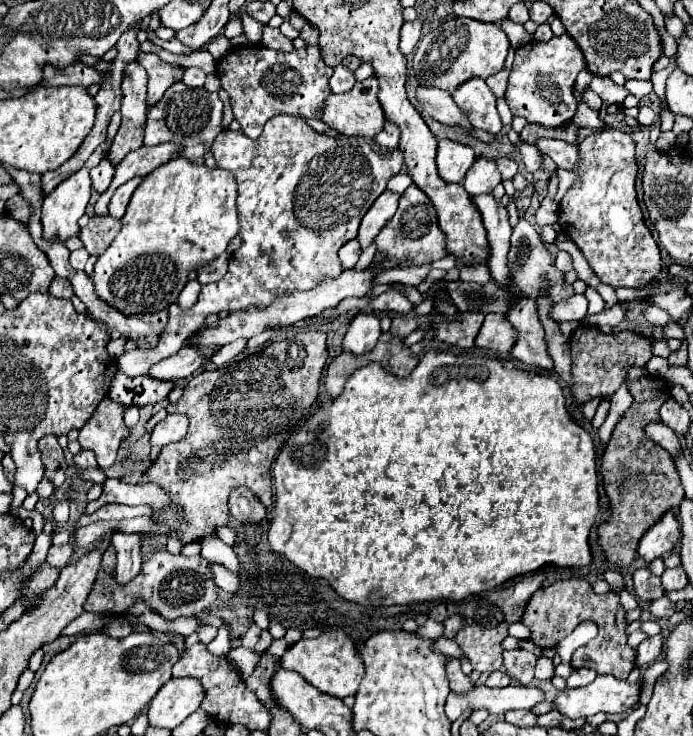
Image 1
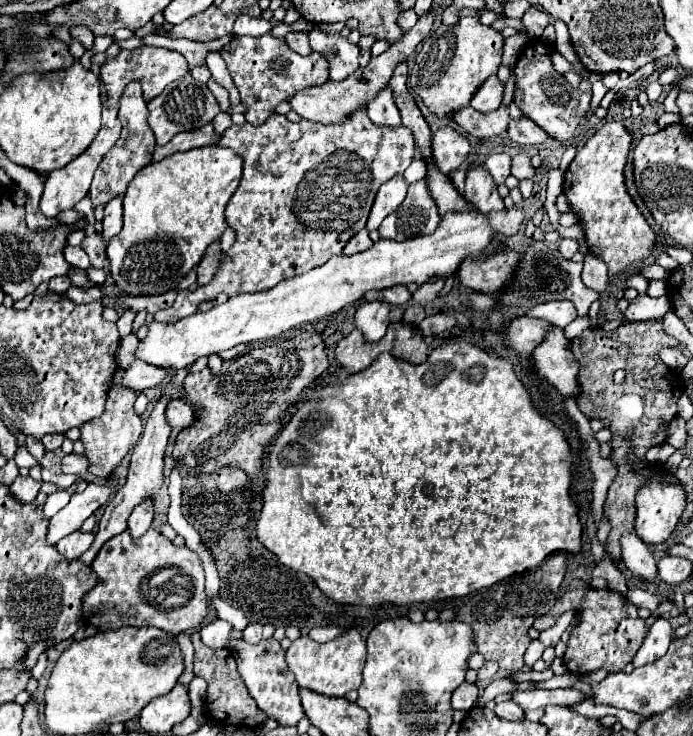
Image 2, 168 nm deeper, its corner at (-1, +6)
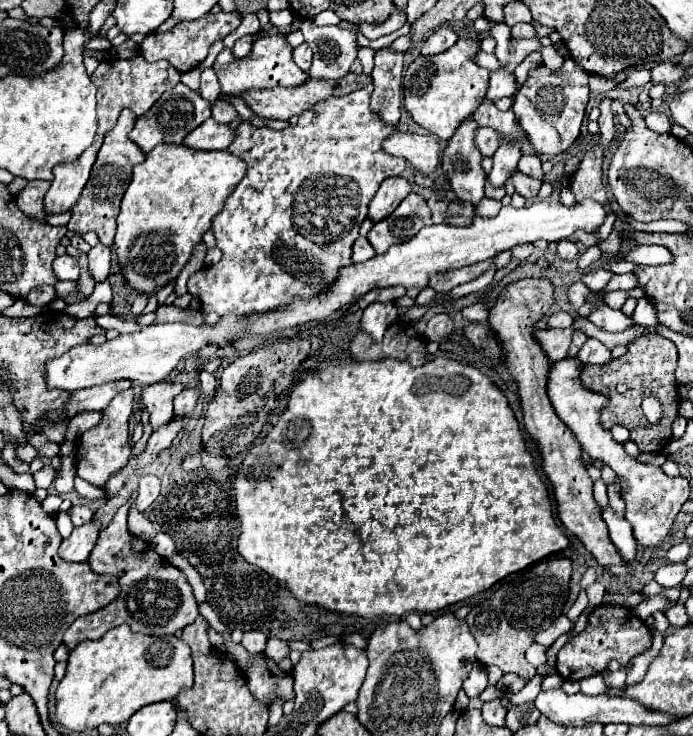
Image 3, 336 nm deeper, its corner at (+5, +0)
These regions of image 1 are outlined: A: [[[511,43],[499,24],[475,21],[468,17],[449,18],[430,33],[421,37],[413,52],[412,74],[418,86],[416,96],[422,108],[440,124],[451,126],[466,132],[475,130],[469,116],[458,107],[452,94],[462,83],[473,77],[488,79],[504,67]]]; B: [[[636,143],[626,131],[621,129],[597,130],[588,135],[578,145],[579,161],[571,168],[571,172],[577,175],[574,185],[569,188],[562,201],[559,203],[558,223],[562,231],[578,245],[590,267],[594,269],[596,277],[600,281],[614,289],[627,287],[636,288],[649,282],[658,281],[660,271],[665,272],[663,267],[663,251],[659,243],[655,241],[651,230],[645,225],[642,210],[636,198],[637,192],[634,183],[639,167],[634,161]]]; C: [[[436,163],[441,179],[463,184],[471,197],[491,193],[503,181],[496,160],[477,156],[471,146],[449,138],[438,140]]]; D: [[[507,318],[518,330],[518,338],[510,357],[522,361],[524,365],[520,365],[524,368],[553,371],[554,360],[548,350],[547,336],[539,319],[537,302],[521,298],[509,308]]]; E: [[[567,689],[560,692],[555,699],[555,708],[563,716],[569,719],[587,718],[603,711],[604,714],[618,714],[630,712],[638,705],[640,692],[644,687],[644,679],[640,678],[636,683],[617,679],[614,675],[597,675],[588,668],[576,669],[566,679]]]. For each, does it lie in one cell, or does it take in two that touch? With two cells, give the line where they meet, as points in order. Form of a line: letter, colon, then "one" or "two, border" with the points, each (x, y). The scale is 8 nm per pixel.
A: two, border (418, 85), (434, 86), (451, 94)
B: one
C: two, border (477, 156), (465, 173), (462, 180), (463, 183)
D: one
E: two, border (597, 676), (584, 686), (567, 689)

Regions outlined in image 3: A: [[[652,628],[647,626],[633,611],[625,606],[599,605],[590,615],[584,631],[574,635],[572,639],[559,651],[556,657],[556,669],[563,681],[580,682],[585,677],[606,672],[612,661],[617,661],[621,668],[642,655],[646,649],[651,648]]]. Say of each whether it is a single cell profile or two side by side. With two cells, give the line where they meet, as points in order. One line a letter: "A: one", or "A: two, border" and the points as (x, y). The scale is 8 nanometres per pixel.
A: one

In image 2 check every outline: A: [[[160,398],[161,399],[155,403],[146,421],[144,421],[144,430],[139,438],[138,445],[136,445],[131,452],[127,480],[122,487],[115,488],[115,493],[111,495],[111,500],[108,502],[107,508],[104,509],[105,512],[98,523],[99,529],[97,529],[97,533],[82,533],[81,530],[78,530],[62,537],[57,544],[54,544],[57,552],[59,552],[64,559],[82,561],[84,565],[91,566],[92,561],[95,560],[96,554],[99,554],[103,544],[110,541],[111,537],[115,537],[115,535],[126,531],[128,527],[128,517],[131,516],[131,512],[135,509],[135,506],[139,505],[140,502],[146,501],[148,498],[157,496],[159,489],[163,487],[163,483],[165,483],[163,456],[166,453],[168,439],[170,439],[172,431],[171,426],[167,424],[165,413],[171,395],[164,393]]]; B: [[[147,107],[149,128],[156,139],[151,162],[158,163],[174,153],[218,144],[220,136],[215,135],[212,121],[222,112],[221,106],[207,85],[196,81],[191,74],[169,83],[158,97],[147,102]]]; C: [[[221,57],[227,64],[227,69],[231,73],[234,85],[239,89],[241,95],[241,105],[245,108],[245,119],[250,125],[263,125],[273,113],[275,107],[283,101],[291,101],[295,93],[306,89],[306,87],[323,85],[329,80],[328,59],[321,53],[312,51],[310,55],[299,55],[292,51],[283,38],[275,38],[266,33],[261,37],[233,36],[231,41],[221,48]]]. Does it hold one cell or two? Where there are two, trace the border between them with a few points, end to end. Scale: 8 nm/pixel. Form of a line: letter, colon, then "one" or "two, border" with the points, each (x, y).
A: two, border (94, 533), (90, 546), (78, 559)
B: two, border (211, 124), (208, 123), (198, 128), (179, 132), (165, 144), (156, 145)
C: one

